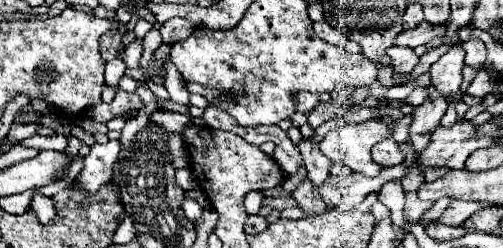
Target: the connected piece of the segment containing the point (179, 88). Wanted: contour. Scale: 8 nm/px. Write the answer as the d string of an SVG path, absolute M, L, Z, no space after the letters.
M163 60L165 64L165 70L167 70L167 76L165 76L165 88L171 96L171 100L187 106L189 104L189 92L185 88L185 80L183 76L179 74L179 70L175 68L175 64L171 60Z

